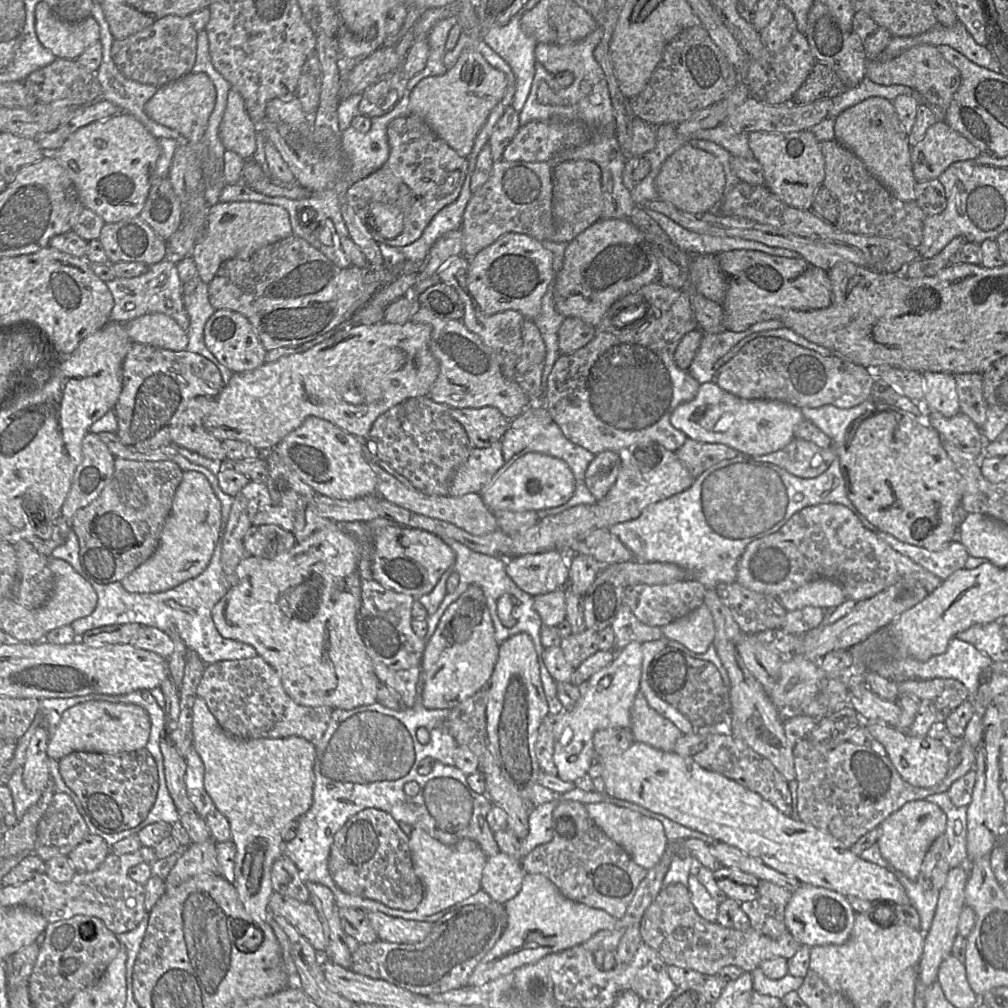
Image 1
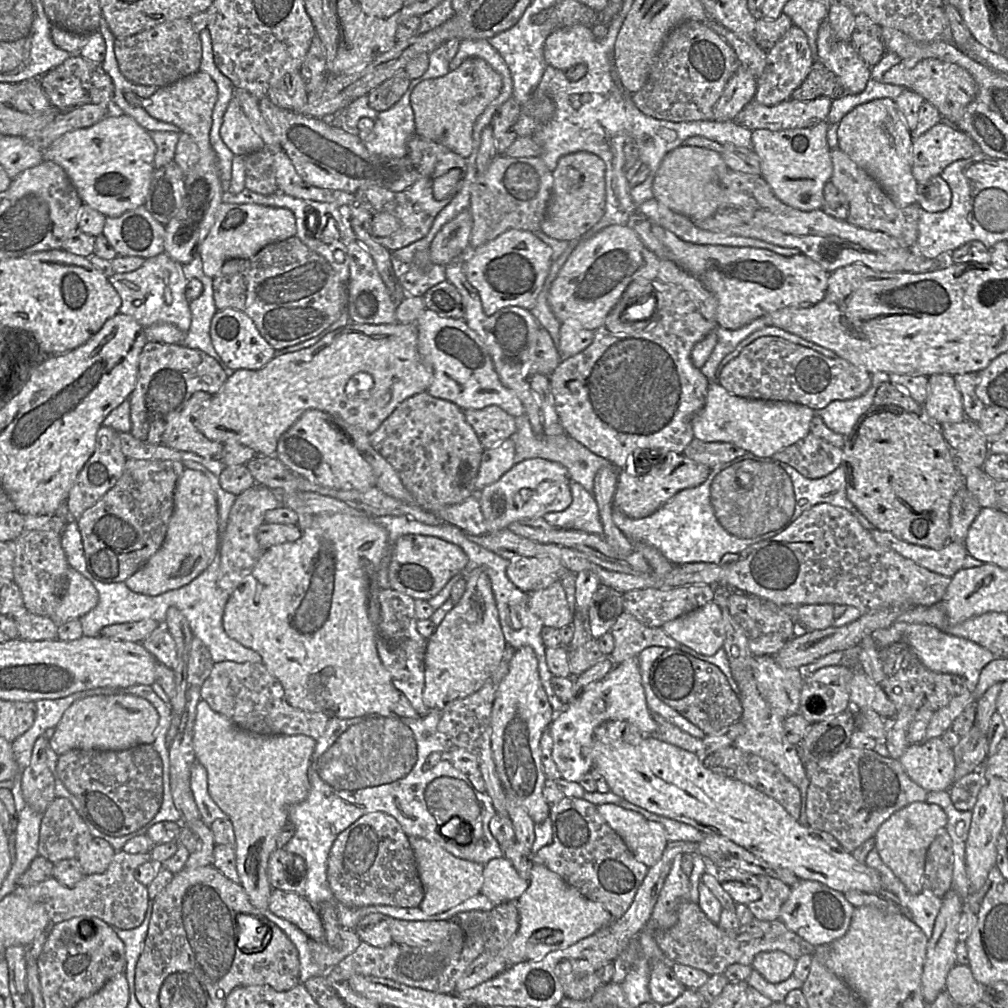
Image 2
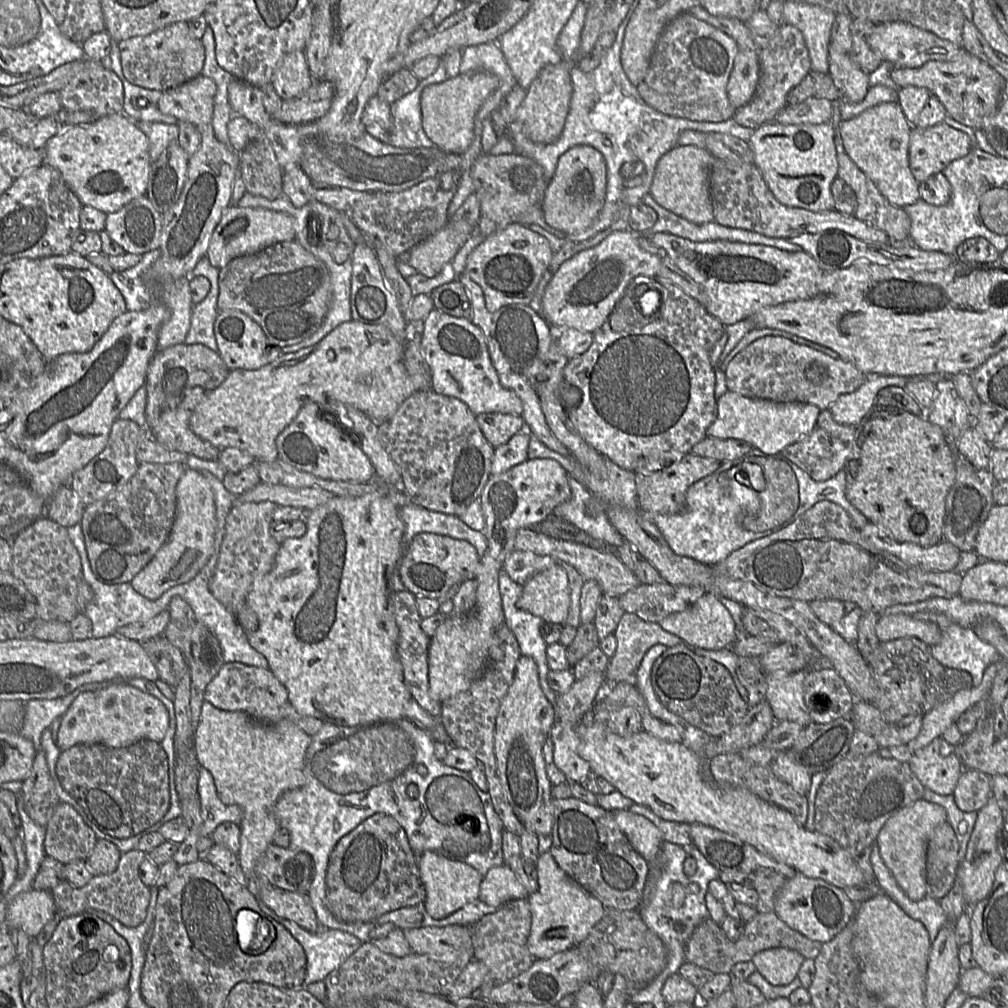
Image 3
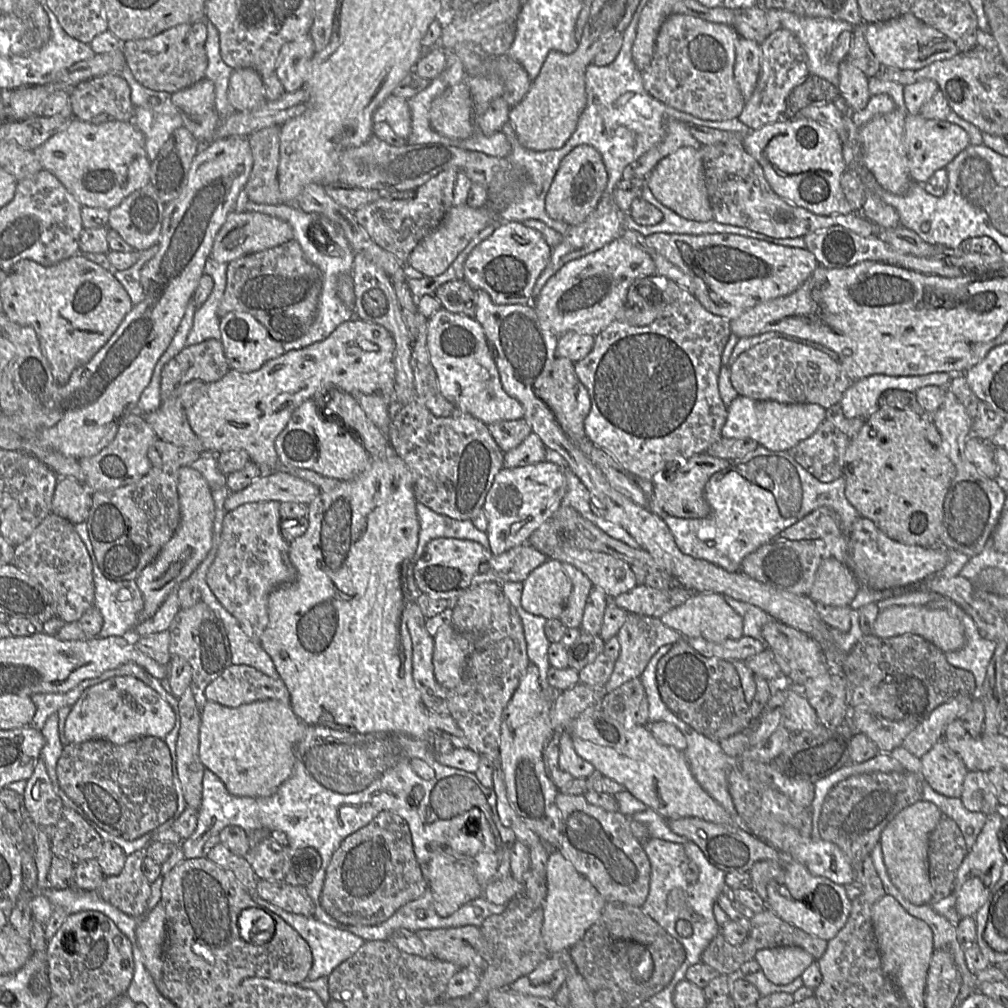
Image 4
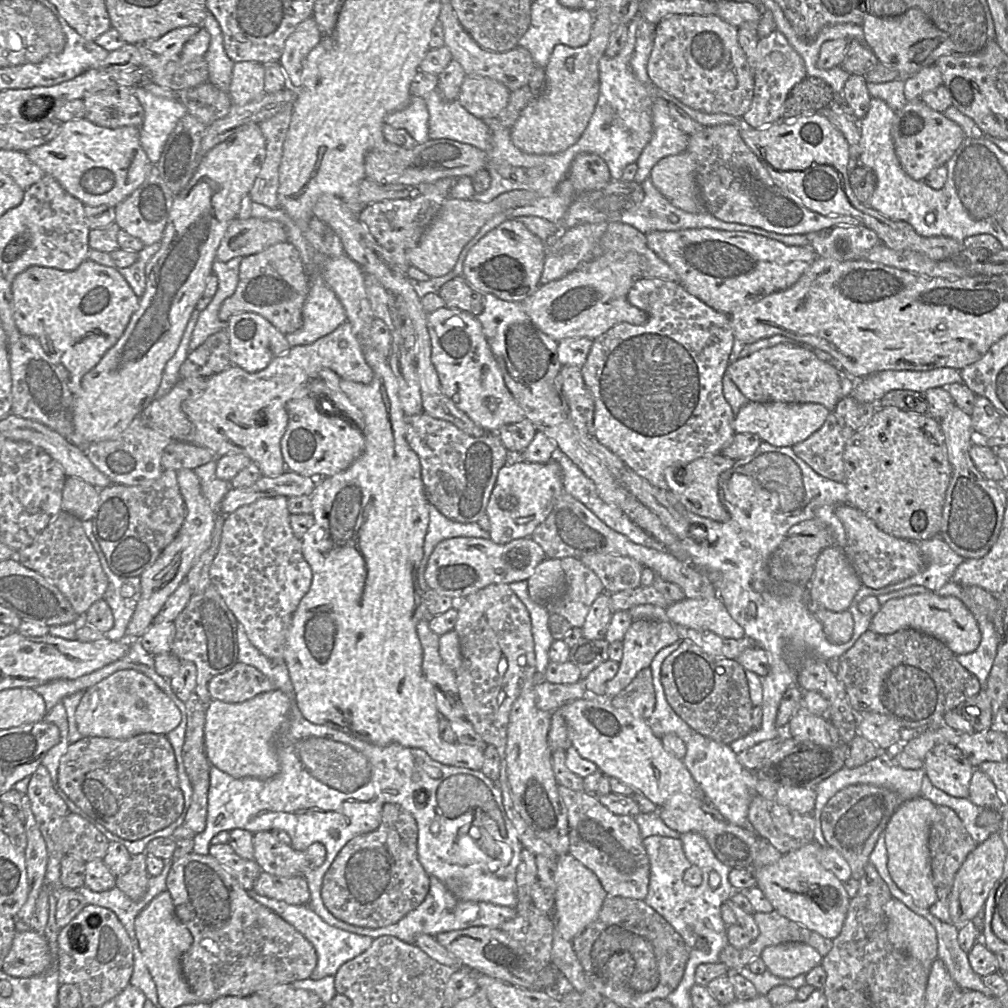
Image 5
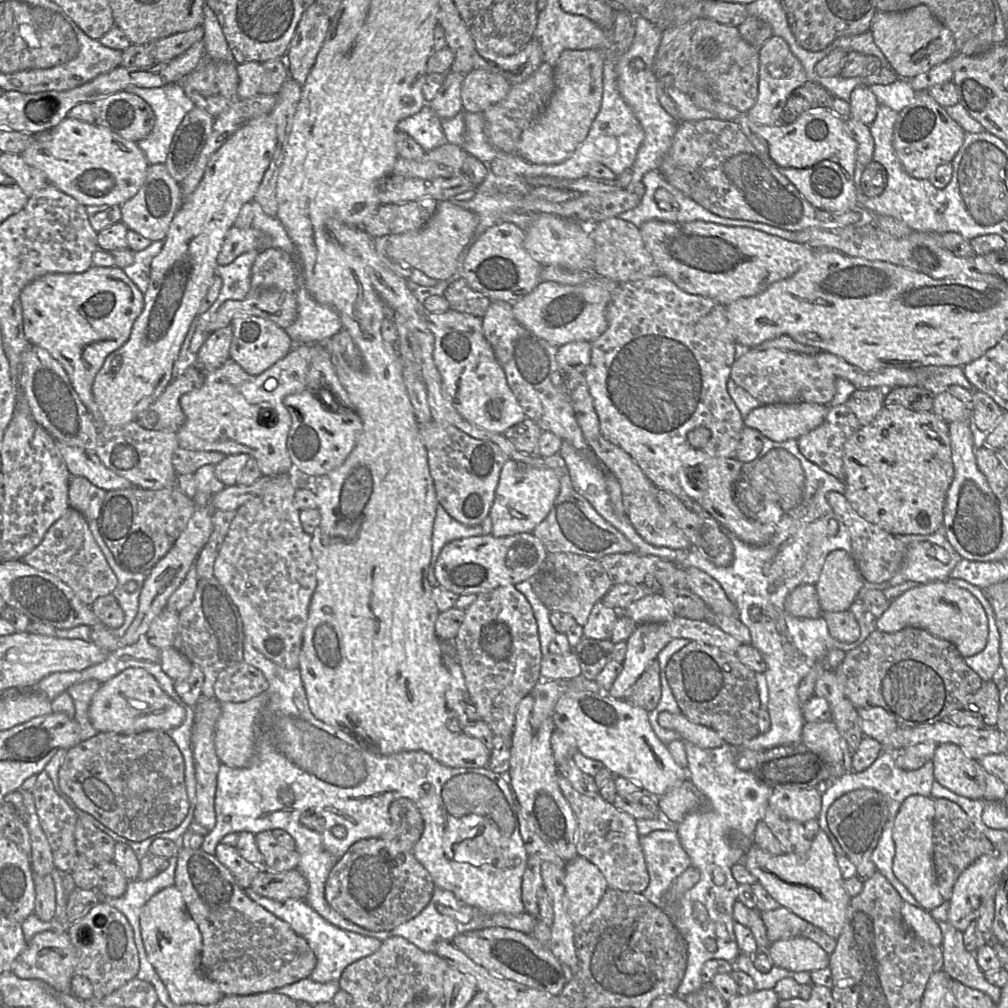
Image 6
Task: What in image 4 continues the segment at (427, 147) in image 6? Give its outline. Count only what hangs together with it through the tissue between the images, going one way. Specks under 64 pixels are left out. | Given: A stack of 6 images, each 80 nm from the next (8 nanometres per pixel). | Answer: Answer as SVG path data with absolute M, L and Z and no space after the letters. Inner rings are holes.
M389 96L374 111L374 123L387 123L392 131L403 139L407 139L411 132L411 112L404 98Z

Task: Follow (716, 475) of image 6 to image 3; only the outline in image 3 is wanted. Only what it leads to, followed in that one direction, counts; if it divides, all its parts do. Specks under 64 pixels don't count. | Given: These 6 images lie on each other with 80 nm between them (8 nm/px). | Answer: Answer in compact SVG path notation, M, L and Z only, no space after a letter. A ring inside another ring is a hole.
M678 455L670 466L649 472L636 474L636 490L639 510L643 514L677 514L685 509L687 489L695 482L717 470L721 462L715 459L693 455Z

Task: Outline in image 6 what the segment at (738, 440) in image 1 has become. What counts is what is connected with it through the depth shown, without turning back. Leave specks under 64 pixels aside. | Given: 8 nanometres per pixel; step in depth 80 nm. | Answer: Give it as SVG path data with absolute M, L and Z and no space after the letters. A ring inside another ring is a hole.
M816 403L762 404L744 418L744 426L758 430L765 438L775 442L798 439L818 427L825 419L829 405Z

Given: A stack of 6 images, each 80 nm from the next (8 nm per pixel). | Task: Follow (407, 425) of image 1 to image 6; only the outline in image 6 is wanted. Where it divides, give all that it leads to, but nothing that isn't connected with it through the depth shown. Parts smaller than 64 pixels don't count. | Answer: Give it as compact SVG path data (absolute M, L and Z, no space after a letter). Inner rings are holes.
M432 420L419 424L427 450L430 474L439 504L450 517L465 526L480 525L489 516L507 455L494 443L472 438L454 426Z

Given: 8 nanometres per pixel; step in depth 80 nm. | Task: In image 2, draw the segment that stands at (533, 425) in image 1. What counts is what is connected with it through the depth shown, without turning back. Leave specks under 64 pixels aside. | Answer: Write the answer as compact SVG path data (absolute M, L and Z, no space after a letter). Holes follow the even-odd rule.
M525 415L515 419L517 419L517 430L509 438L515 444L515 463L532 458L557 462L567 469L571 481L579 483L593 495L594 480L597 472L608 465L612 465L608 460L594 454L566 433L557 436L536 435Z

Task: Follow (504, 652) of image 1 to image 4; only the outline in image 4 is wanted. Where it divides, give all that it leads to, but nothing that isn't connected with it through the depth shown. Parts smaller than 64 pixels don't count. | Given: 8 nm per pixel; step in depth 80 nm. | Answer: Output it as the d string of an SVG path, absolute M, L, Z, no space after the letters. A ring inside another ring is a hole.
M530 662L502 714L500 760L511 806L542 842L548 842L558 850L561 844L561 815L555 798L559 789L550 778L546 764L546 747L551 741L556 741L550 720L551 706L552 702L540 686L538 668Z

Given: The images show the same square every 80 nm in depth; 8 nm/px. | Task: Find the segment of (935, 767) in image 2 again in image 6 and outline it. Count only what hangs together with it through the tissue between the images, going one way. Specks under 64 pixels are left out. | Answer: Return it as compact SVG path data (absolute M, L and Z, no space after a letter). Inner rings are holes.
M939 744L931 760L935 781L960 796L983 799L988 773L958 745Z

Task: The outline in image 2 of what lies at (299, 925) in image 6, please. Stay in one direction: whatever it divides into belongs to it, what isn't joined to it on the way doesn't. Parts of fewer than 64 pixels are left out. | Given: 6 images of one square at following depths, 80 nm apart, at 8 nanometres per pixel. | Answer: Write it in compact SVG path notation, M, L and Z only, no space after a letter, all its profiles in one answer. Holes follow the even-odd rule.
M269 909L263 912L268 921L279 927L298 951L300 962L300 982L316 976L326 976L328 971L352 954L361 941L353 930L341 929L342 948L334 949L325 941L317 942L309 938L294 924L278 917Z

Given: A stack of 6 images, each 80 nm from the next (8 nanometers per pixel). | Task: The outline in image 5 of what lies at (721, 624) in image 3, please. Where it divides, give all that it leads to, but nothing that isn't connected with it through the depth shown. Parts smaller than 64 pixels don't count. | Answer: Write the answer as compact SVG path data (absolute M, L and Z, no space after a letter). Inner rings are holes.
M719 597L713 598L684 598L671 603L666 608L668 621L674 625L682 625L699 631L711 631L724 638L740 639L745 636L743 627L730 615Z

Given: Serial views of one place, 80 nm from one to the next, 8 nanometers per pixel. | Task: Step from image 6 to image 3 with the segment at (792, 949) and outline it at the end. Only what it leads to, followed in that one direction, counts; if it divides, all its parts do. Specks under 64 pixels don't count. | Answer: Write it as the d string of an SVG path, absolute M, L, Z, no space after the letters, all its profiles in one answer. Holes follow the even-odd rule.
M771 948L754 955L756 970L772 985L785 986L796 977L806 958L789 948Z

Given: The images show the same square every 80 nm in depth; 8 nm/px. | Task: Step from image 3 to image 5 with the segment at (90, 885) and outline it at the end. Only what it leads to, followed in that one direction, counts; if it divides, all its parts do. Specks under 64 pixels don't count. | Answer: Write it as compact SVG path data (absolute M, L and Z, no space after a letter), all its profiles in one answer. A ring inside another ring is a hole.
M146 852L132 855L128 872L116 877L116 888L133 901L139 901L148 889L150 876L146 869L146 856Z

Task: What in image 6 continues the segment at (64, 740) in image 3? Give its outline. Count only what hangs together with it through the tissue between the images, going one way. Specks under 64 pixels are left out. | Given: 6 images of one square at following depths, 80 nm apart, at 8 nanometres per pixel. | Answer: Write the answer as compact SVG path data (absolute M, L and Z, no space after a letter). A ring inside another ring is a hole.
M136 667L127 668L102 683L89 707L89 719L97 732L125 735L146 730L166 732L179 726L184 718L185 710L160 687L155 677Z

